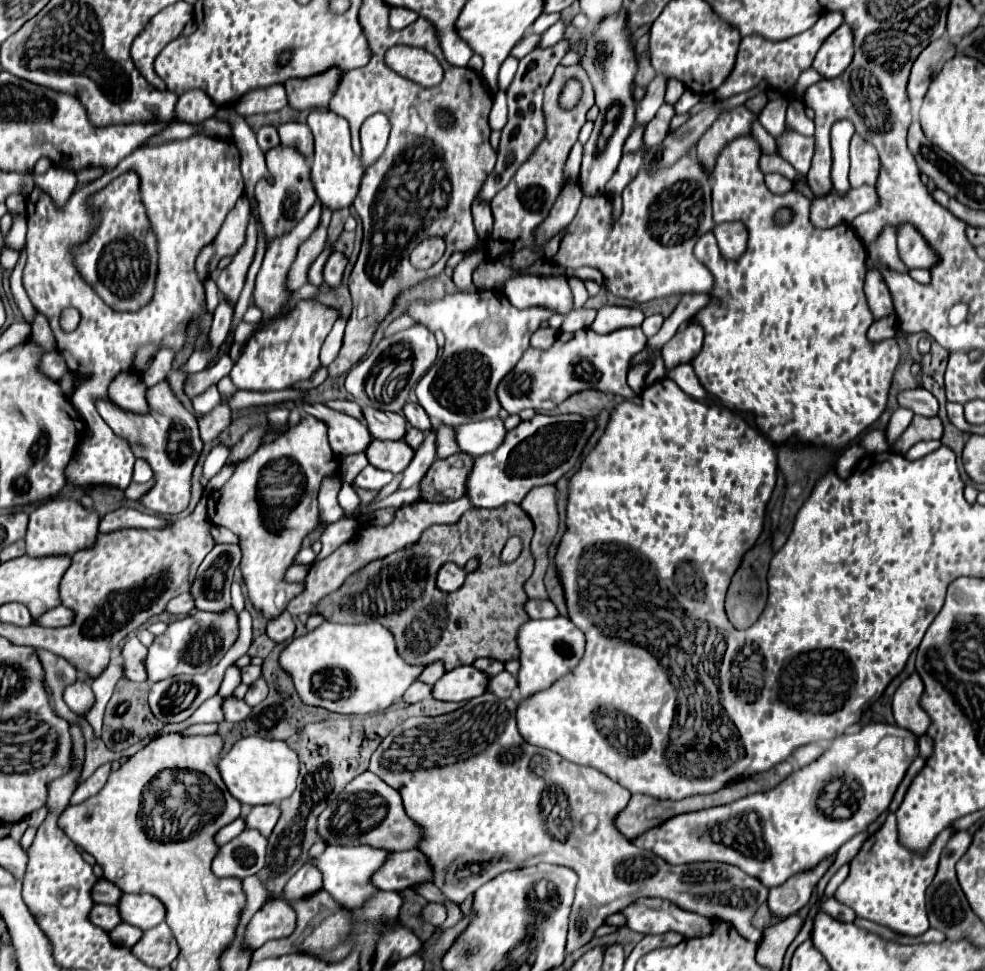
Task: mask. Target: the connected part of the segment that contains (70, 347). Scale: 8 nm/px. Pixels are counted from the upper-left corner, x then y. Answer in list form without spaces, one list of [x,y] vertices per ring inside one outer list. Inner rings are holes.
[[[193,136],[193,138],[187,138],[187,140],[173,140],[173,142],[167,140],[167,142],[161,142],[161,144],[155,144],[155,146],[143,146],[139,150],[135,150],[129,158],[125,158],[113,170],[113,176],[103,174],[103,178],[77,188],[75,194],[71,196],[71,202],[63,210],[55,208],[55,204],[51,204],[51,198],[45,192],[37,192],[35,202],[27,200],[27,210],[33,210],[33,214],[27,214],[29,232],[27,232],[25,290],[29,294],[31,304],[35,306],[35,310],[41,312],[49,320],[49,326],[51,326],[51,330],[55,334],[55,340],[57,340],[59,354],[67,360],[69,370],[73,374],[91,374],[91,378],[85,384],[77,386],[75,394],[71,396],[71,402],[75,404],[75,408],[83,416],[87,428],[91,430],[91,436],[83,442],[79,460],[69,462],[69,466],[65,470],[67,480],[71,484],[77,484],[77,486],[109,484],[109,486],[117,486],[117,488],[125,490],[129,486],[129,482],[131,482],[131,476],[133,476],[135,456],[133,456],[129,444],[123,438],[115,436],[111,432],[111,428],[103,422],[103,418],[97,416],[95,398],[107,398],[109,382],[119,372],[125,372],[125,370],[131,368],[131,360],[133,360],[133,356],[135,356],[135,352],[137,352],[137,348],[141,344],[163,342],[165,348],[175,348],[179,352],[183,348],[183,344],[185,344],[187,326],[195,318],[203,320],[203,334],[197,340],[197,346],[205,344],[205,334],[207,334],[207,326],[211,326],[209,324],[211,316],[205,310],[203,284],[199,284],[199,278],[195,276],[195,260],[197,260],[201,248],[215,240],[215,236],[217,236],[221,224],[225,222],[227,214],[231,212],[235,202],[243,196],[243,178],[241,178],[240,170],[240,153],[237,146],[233,144],[233,140],[219,140],[219,138],[209,138],[209,136]],[[123,170],[135,170],[141,176],[143,204],[147,208],[147,216],[151,220],[153,232],[157,234],[157,240],[159,240],[159,278],[157,278],[157,284],[155,284],[155,296],[139,312],[115,312],[105,302],[101,302],[101,298],[95,294],[95,290],[77,274],[77,268],[73,266],[73,256],[71,256],[71,248],[75,248],[79,242],[87,242],[89,236],[93,234],[93,212],[87,210],[89,208],[89,204],[87,204],[89,196],[93,196],[93,192],[103,189],[113,180],[113,176],[121,174]],[[69,306],[73,306],[73,308],[77,308],[81,312],[81,322],[73,332],[63,332],[61,326],[59,326],[59,316]]]

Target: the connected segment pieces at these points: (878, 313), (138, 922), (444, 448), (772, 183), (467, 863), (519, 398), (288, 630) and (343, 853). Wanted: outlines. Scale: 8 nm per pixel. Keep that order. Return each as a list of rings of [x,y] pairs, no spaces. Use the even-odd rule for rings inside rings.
[[[875,270],[867,272],[865,294],[867,294],[867,302],[869,302],[869,308],[871,308],[873,316],[875,316],[875,320],[879,320],[883,316],[889,316],[893,312],[889,290],[887,290],[887,286],[885,286],[879,272],[875,272]]]
[[[123,894],[119,904],[123,922],[147,930],[165,920],[165,908],[151,894]]]
[[[441,426],[439,428],[439,444],[437,444],[437,458],[457,454],[459,448],[455,448],[455,442],[451,442],[451,428]]]
[[[778,173],[765,174],[765,184],[773,194],[785,194],[793,188],[793,182]]]
[[[485,692],[485,694],[481,694],[481,696],[477,696],[477,698],[473,698],[473,700],[469,700],[469,702],[467,702],[467,704],[465,704],[465,706],[461,706],[461,708],[459,708],[459,710],[455,710],[455,712],[451,712],[451,714],[443,714],[443,716],[435,716],[435,718],[425,718],[425,716],[417,716],[417,718],[409,718],[409,720],[405,720],[405,722],[403,722],[403,724],[399,724],[399,726],[397,726],[397,728],[393,728],[393,730],[391,730],[391,732],[389,732],[389,734],[387,734],[387,736],[385,736],[385,740],[383,740],[383,742],[381,742],[381,744],[379,744],[379,748],[377,748],[377,750],[375,750],[375,752],[373,752],[373,756],[371,756],[371,762],[369,762],[369,770],[371,770],[371,772],[373,772],[373,774],[377,774],[377,776],[379,776],[379,778],[381,778],[381,780],[383,780],[383,782],[385,782],[385,784],[389,784],[389,786],[391,786],[391,788],[395,788],[395,790],[397,790],[397,792],[399,792],[399,794],[401,794],[401,798],[403,798],[403,808],[405,808],[405,814],[407,814],[407,816],[409,816],[409,818],[411,818],[411,820],[413,820],[413,822],[415,822],[415,824],[419,824],[419,826],[421,826],[421,830],[423,830],[423,838],[421,838],[421,840],[419,840],[419,844],[417,844],[417,850],[419,850],[419,852],[421,852],[421,854],[423,854],[423,856],[425,856],[425,858],[427,858],[427,862],[429,862],[429,866],[431,866],[431,868],[433,868],[433,884],[435,884],[435,886],[439,886],[439,890],[441,890],[441,892],[443,892],[443,894],[445,894],[445,898],[447,898],[447,900],[449,900],[449,902],[463,902],[463,900],[465,900],[465,898],[467,898],[467,896],[471,896],[471,894],[473,894],[473,892],[475,892],[475,890],[477,890],[477,888],[479,888],[479,886],[483,886],[483,884],[485,884],[485,882],[489,882],[489,880],[491,880],[491,878],[495,878],[495,876],[499,876],[499,874],[501,874],[501,872],[507,872],[507,870],[517,870],[517,868],[527,868],[527,866],[535,866],[535,864],[541,864],[541,862],[549,862],[549,864],[561,864],[561,866],[569,866],[569,868],[573,868],[573,870],[575,870],[575,872],[577,872],[577,876],[579,876],[579,888],[577,888],[577,890],[575,890],[575,902],[573,902],[573,908],[571,908],[571,916],[569,916],[569,934],[567,934],[567,954],[571,954],[571,952],[575,952],[575,950],[577,950],[577,948],[581,948],[581,946],[585,946],[585,944],[589,944],[589,942],[591,942],[591,940],[593,940],[593,934],[595,934],[595,930],[597,930],[597,928],[599,928],[599,926],[603,926],[603,924],[605,924],[605,918],[607,918],[607,916],[611,916],[611,914],[617,914],[617,912],[621,912],[621,910],[625,910],[625,908],[627,908],[627,906],[631,906],[631,904],[633,904],[633,902],[635,902],[635,900],[637,900],[637,898],[665,898],[665,900],[671,900],[671,902],[675,902],[675,904],[679,904],[679,906],[681,906],[681,908],[683,908],[683,910],[689,910],[689,912],[697,912],[697,914],[703,914],[703,916],[709,916],[709,918],[717,918],[717,920],[725,920],[725,922],[729,922],[729,924],[733,924],[733,926],[735,926],[735,928],[737,928],[737,932],[739,932],[739,934],[741,934],[741,936],[745,936],[745,938],[753,938],[753,936],[755,936],[755,938],[759,938],[759,934],[757,934],[757,928],[753,928],[753,926],[751,926],[751,918],[753,918],[753,914],[755,914],[755,910],[757,910],[757,908],[759,908],[759,906],[761,906],[761,904],[763,904],[763,902],[765,902],[765,900],[767,900],[767,896],[769,896],[769,888],[767,888],[767,886],[763,886],[763,884],[761,884],[761,882],[759,882],[759,880],[757,880],[757,878],[753,878],[753,876],[749,876],[749,874],[745,874],[745,872],[743,872],[743,870],[741,870],[741,868],[735,868],[735,866],[733,866],[733,864],[725,864],[725,862],[695,862],[695,864],[687,864],[687,866],[673,866],[673,864],[667,864],[667,862],[665,862],[665,860],[661,860],[661,858],[659,858],[659,856],[655,856],[655,854],[651,854],[651,852],[645,852],[645,850],[639,850],[639,848],[635,848],[635,846],[633,846],[633,844],[631,844],[631,842],[629,842],[629,840],[627,840],[627,838],[625,838],[625,836],[623,836],[623,834],[619,834],[619,830],[617,830],[617,828],[615,828],[615,826],[613,826],[613,818],[615,818],[615,814],[619,814],[619,812],[621,812],[621,810],[623,810],[623,808],[625,808],[625,806],[627,806],[627,800],[629,800],[629,798],[631,798],[631,792],[629,792],[629,790],[627,790],[627,788],[623,788],[623,786],[619,786],[619,784],[617,784],[617,782],[613,782],[613,780],[611,780],[611,778],[607,778],[607,776],[605,776],[605,774],[603,774],[603,772],[599,772],[599,770],[595,770],[595,768],[589,768],[589,766],[577,766],[577,764],[573,764],[573,762],[569,762],[569,760],[565,760],[565,758],[561,758],[561,756],[559,756],[559,754],[555,754],[555,752],[549,752],[549,750],[545,750],[545,748],[535,748],[535,746],[531,746],[531,744],[525,744],[525,742],[523,742],[523,740],[521,740],[521,736],[519,736],[519,730],[517,730],[517,724],[515,724],[515,708],[517,708],[517,702],[515,702],[515,700],[513,700],[513,698],[507,698],[507,700],[501,700],[501,698],[497,698],[497,696],[493,696],[493,694],[491,694],[491,692]],[[553,836],[555,836],[555,838],[561,838],[561,836],[567,836],[567,838],[565,838],[565,840],[563,840],[563,842],[557,842],[557,840],[555,840],[555,838],[553,838]]]
[[[585,328],[585,330],[573,332],[573,334],[559,334],[555,344],[549,350],[529,348],[521,356],[521,360],[515,364],[515,368],[497,386],[499,404],[509,414],[519,414],[525,408],[553,410],[565,398],[569,398],[575,392],[583,392],[583,390],[601,390],[601,392],[619,394],[623,398],[633,398],[635,394],[627,384],[627,366],[629,366],[629,358],[635,356],[637,352],[641,352],[643,346],[645,346],[645,334],[641,332],[641,328],[621,328],[611,334],[597,334],[597,332],[591,332],[589,328]]]
[[[283,612],[277,618],[267,620],[265,634],[273,642],[285,642],[285,640],[289,640],[293,636],[293,632],[295,632],[295,624],[293,624],[293,618],[291,618],[289,612]]]
[[[329,846],[313,862],[315,862],[315,868],[321,870],[321,874],[323,874],[323,888],[335,900],[339,900],[345,908],[357,908],[359,904],[363,904],[367,900],[367,896],[371,896],[371,892],[377,892],[377,888],[371,884],[371,876],[385,862],[385,858],[387,858],[387,852],[377,850],[377,848]]]

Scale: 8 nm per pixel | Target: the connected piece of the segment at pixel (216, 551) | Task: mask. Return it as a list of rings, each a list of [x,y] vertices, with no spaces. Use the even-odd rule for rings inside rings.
[[[215,544],[197,568],[197,576],[191,582],[191,594],[197,610],[223,612],[231,606],[229,586],[233,572],[241,562],[241,548],[231,544]]]

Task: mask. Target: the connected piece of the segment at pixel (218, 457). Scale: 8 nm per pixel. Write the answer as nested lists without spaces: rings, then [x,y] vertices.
[[[215,444],[211,448],[211,452],[207,454],[205,458],[205,464],[203,464],[203,474],[211,480],[215,476],[227,461],[229,456],[229,448],[225,444]]]

